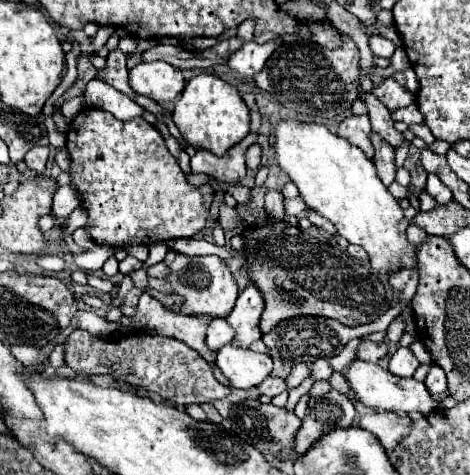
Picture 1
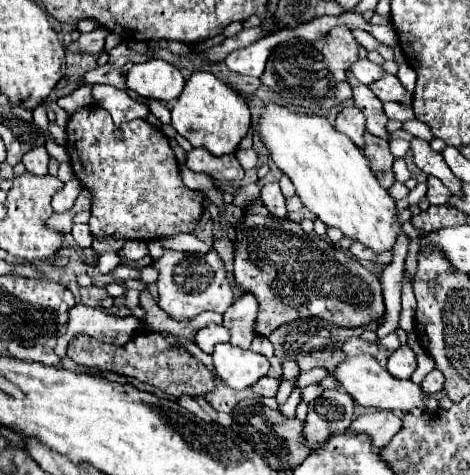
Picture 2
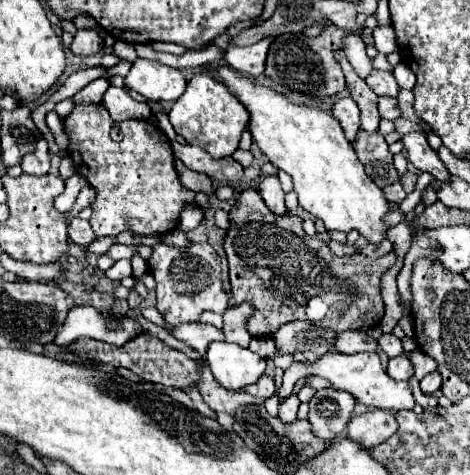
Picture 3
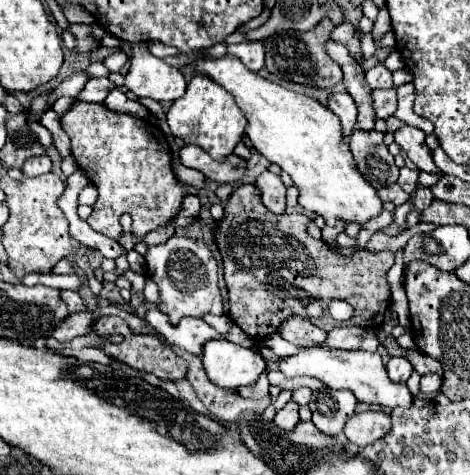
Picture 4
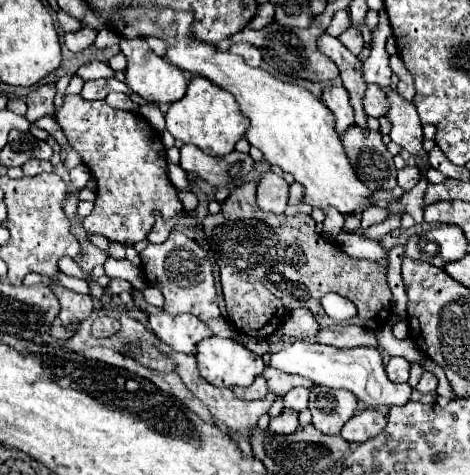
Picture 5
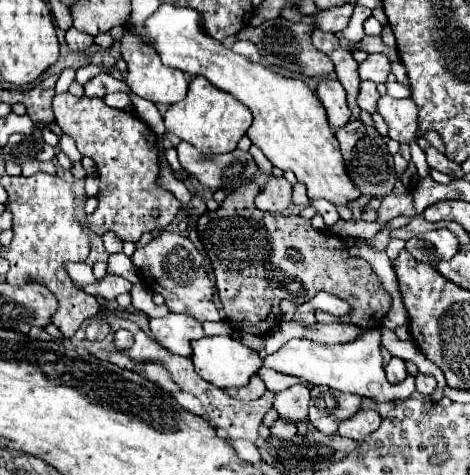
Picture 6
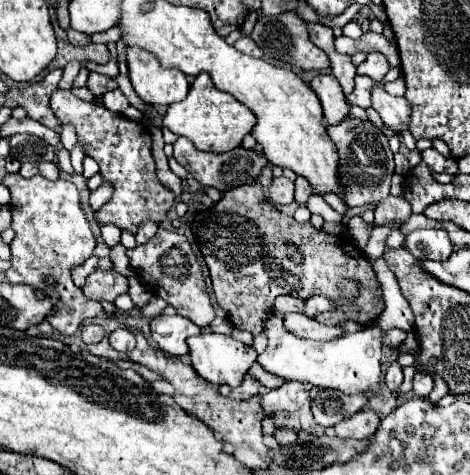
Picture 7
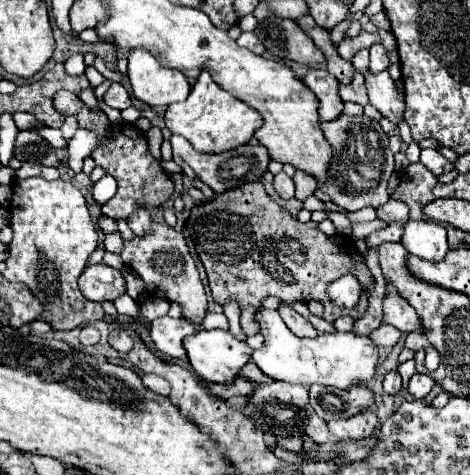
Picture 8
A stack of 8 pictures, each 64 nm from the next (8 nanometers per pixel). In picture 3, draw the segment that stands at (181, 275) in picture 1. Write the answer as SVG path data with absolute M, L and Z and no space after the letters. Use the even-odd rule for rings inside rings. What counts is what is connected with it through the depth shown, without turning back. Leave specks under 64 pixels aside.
M160 242L154 246L148 266L156 278L156 294L158 294L156 308L166 322L174 326L182 322L196 322L204 310L224 314L224 310L228 308L230 298L222 286L220 258L210 244L196 242L186 248L170 248Z

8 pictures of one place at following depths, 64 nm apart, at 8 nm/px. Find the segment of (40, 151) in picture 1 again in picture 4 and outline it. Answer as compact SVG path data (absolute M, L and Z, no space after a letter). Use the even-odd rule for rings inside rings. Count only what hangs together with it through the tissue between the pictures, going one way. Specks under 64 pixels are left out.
M29 122L29 128L36 134L38 141L45 147L52 145L52 136L50 132L39 122ZM46 154L42 156L34 156L34 158L28 158L22 166L22 172L26 176L40 176L40 174L46 174L50 172L50 158Z

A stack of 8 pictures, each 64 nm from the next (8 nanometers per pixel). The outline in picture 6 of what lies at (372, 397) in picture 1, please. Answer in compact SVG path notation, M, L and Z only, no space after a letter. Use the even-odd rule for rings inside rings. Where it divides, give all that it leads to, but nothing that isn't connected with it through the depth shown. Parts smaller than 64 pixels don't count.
M364 330L364 334L348 344L328 346L312 340L290 340L286 342L276 354L264 358L264 366L270 366L282 374L298 376L308 384L324 384L332 390L352 392L362 398L370 398L374 402L400 402L412 396L415 392L415 378L408 374L400 384L390 384L384 374L382 356L380 356L380 332L378 330Z

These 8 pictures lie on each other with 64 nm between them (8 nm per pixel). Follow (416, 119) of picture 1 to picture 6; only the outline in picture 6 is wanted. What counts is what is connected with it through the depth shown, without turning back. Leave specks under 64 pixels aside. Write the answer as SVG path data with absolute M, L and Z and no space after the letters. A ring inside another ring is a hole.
M364 80L362 86L360 86L360 94L358 94L358 106L362 110L366 110L368 114L374 114L378 100L380 100L380 94L376 90L376 84Z

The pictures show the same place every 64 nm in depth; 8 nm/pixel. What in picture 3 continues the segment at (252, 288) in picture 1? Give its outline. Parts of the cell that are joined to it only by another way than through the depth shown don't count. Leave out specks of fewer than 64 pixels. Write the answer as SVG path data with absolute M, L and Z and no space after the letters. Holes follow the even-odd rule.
M236 304L224 312L224 334L228 342L234 342L242 348L248 348L252 336L246 330L246 324L252 316L252 304Z

